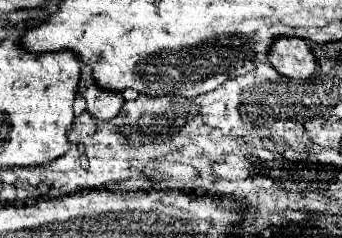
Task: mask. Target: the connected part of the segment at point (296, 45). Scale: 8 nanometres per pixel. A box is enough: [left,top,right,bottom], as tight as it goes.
[268,37,318,79]

